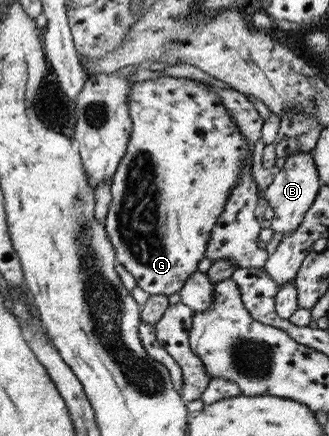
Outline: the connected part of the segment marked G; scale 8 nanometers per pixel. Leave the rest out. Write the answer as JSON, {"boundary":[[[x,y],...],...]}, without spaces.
{"boundary":[[[163,76],[144,80],[141,83],[134,82],[132,87],[128,89],[126,104],[128,104],[128,118],[131,122],[130,137],[126,143],[124,156],[120,159],[110,180],[111,200],[103,222],[105,235],[113,246],[116,262],[120,263],[134,277],[136,284],[144,292],[149,295],[170,296],[182,288],[184,281],[190,274],[197,271],[197,264],[205,257],[210,230],[220,216],[221,210],[224,209],[224,203],[228,201],[232,187],[237,185],[237,174],[239,174],[241,166],[245,164],[245,160],[249,160],[249,148],[247,147],[247,140],[238,132],[236,124],[230,120],[228,111],[220,104],[218,96],[212,90],[208,90],[204,84],[200,84],[194,79]]]}

